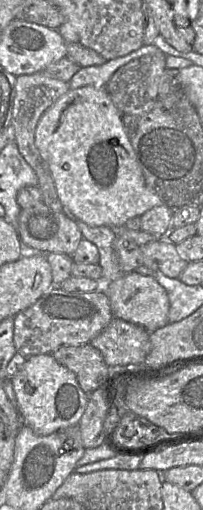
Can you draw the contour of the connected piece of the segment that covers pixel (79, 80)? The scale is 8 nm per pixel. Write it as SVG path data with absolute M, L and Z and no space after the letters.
M143 45L141 48L131 52L128 55L107 60L104 64L98 66L80 67L68 82L69 88L77 89L84 86L93 86L95 88L106 88L112 75L123 65L145 55L154 54L159 51L155 45Z

